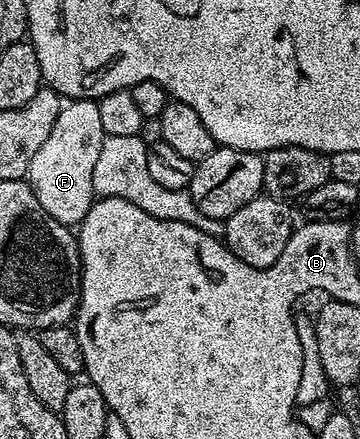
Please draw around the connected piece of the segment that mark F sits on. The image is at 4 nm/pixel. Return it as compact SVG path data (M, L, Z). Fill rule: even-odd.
M71 100L61 105L50 137L30 160L26 177L38 202L55 221L72 228L78 226L89 212L96 198L93 174L104 137L97 101Z

